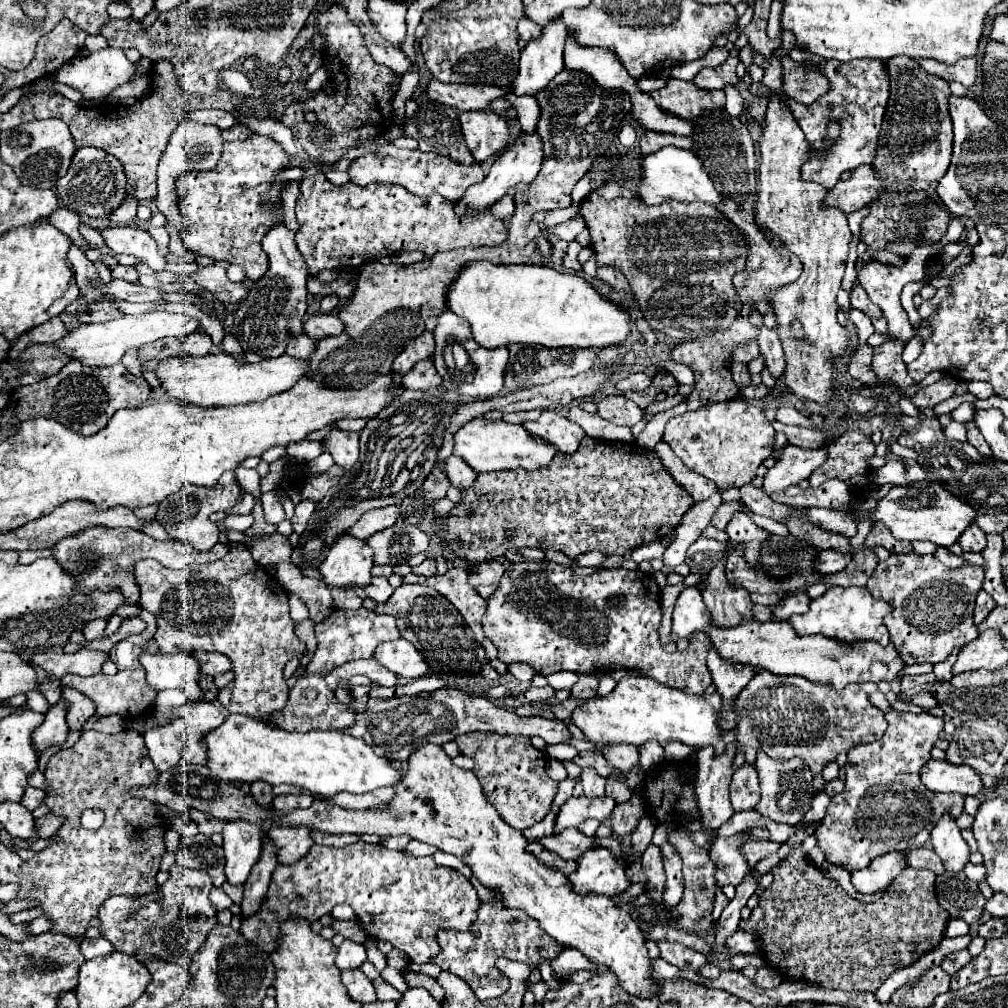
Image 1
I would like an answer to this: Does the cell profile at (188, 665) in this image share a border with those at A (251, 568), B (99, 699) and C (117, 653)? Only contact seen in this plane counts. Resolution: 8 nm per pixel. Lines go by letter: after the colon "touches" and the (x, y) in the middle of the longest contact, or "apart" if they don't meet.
A: touches (177, 652)
B: touches (146, 681)
C: touches (139, 660)

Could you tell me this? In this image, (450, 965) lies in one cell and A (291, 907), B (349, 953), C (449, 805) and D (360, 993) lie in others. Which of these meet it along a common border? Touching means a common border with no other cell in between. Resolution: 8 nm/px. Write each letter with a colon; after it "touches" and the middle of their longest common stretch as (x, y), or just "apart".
A: touches (454, 930)
B: apart
C: touches (533, 919)
D: apart

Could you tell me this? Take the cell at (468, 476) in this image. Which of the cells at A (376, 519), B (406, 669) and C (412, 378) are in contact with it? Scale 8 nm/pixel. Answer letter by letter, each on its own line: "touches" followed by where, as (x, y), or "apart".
A: apart
B: apart
C: apart

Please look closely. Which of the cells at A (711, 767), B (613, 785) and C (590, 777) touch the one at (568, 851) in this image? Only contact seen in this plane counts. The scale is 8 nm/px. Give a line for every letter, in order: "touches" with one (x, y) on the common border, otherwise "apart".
A: apart
B: apart
C: apart

